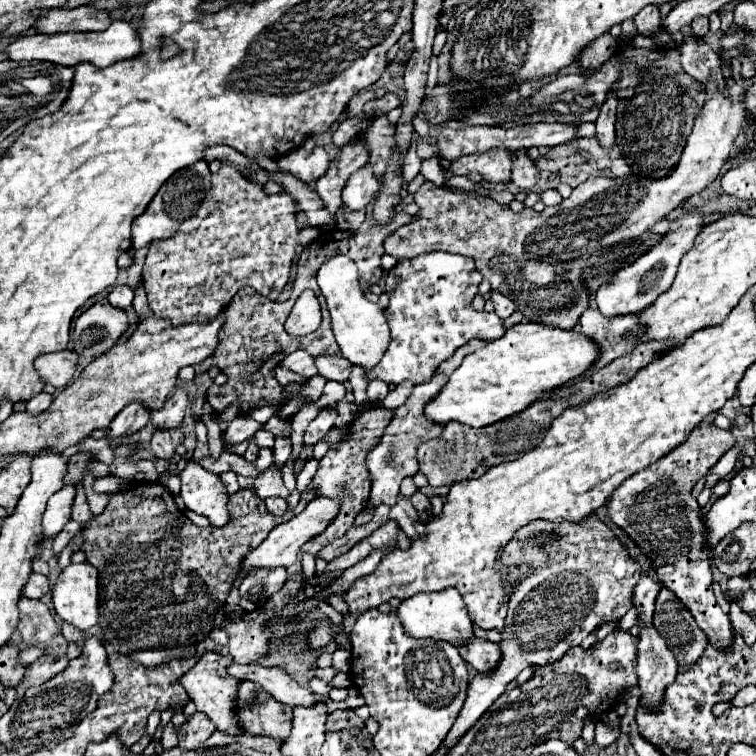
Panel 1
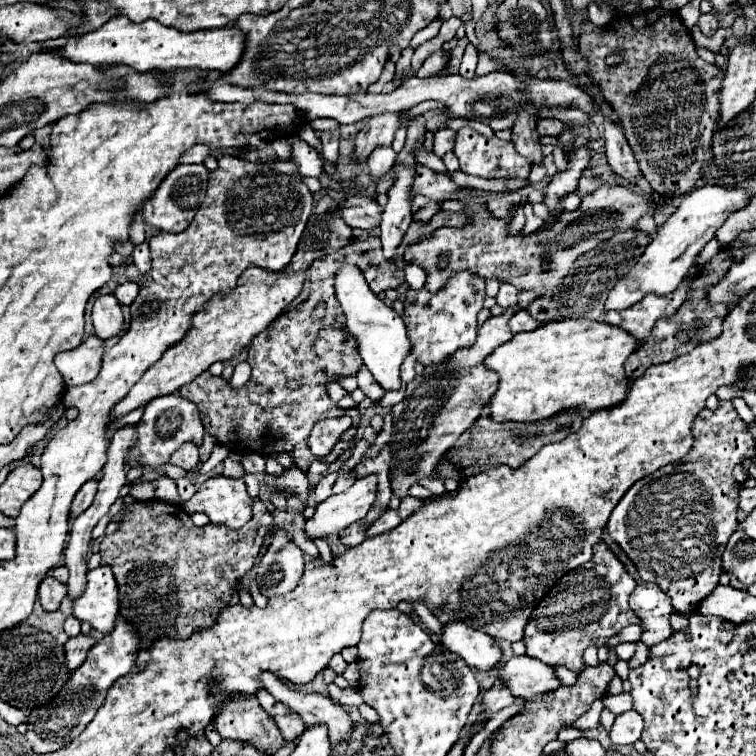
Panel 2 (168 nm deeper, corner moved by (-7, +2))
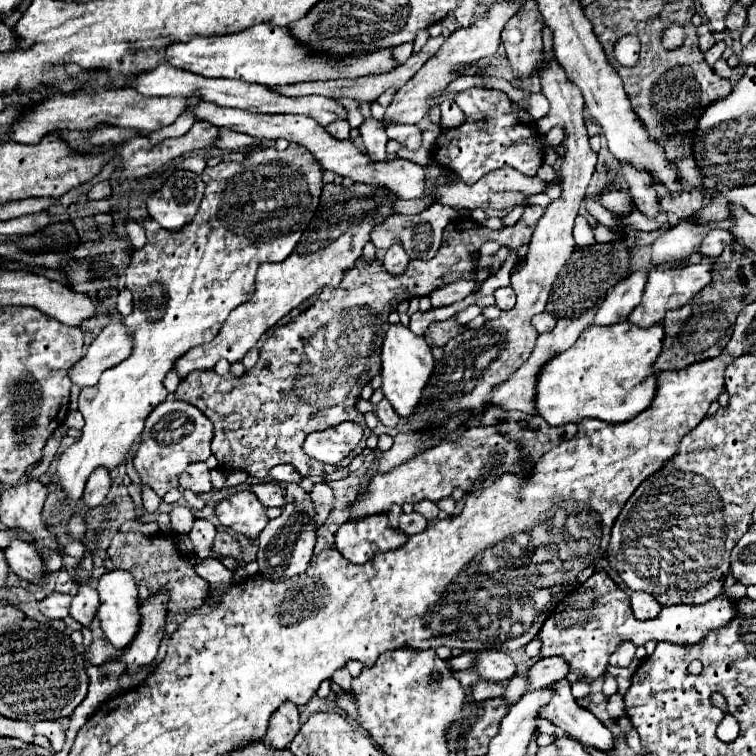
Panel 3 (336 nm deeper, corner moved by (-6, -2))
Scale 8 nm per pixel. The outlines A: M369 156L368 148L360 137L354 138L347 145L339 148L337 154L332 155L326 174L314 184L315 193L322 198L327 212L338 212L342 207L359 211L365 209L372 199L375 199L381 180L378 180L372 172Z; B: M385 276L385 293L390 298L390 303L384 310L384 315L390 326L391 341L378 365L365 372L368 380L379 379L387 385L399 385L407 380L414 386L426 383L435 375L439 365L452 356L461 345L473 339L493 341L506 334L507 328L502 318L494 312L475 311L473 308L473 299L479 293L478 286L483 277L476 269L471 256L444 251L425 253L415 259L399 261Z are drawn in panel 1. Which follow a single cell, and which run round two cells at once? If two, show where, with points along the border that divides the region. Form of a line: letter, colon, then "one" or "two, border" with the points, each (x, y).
A: two, border (368, 164), (366, 163), (360, 167), (345, 182), (340, 195), (342, 206)
B: one

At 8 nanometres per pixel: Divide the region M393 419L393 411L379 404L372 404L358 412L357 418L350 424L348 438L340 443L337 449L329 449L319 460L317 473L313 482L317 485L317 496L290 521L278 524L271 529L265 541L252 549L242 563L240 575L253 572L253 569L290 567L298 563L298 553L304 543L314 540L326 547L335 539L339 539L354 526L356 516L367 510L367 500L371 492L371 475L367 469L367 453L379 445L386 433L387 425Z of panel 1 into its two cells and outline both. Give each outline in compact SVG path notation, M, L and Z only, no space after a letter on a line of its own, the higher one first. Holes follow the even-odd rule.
M379 404L364 408L363 412L358 412L357 418L347 427L349 434L346 441L340 443L337 449L329 449L319 460L319 467L313 478L313 482L318 487L316 497L328 497L340 503L339 513L327 526L326 532L313 539L322 547L344 536L354 526L356 516L361 511L367 510L367 500L371 492L371 475L366 465L367 453L379 445L392 419L393 411Z
M316 497L310 501L302 513L292 517L290 521L278 524L275 529L271 529L266 540L248 552L242 563L242 570L239 570L239 574L245 575L253 572L253 569L259 568L287 568L292 564L298 563L298 553L301 551L302 545L326 532L327 526L338 515L339 506L338 500L328 497Z

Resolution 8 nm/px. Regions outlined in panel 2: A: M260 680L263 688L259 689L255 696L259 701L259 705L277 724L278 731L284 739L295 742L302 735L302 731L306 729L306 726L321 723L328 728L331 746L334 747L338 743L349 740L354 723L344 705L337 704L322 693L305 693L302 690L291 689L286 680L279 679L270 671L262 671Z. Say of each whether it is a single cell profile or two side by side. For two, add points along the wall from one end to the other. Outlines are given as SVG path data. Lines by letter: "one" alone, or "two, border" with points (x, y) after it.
A: two, border (263, 688), (277, 701), (282, 702), (296, 712), (305, 726)

